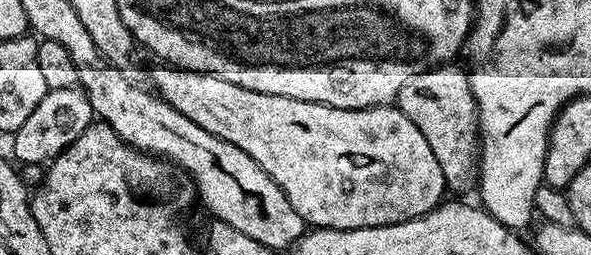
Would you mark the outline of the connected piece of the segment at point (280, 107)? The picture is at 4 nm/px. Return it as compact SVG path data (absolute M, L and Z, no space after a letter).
M159 66L151 80L155 83L154 91L170 108L185 114L189 122L197 122L201 130L209 130L209 134L245 150L245 154L281 186L285 198L289 198L289 206L293 206L293 210L301 214L304 225L311 228L376 228L429 214L429 210L444 203L443 192L446 193L448 187L445 174L441 174L441 162L437 162L437 154L433 154L429 142L425 142L425 134L421 134L397 106L334 108L245 90L245 86L225 82L225 78L170 66Z

